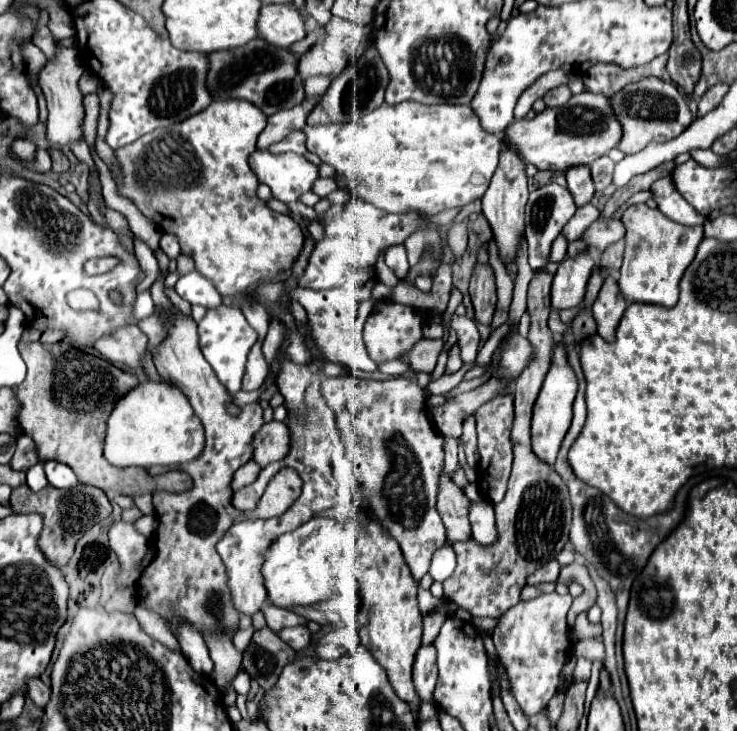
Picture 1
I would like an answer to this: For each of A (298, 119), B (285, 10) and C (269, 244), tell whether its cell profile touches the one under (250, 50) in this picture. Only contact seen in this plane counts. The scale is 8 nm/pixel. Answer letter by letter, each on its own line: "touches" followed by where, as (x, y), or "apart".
A: touches (288, 108)
B: touches (271, 43)
C: touches (243, 100)

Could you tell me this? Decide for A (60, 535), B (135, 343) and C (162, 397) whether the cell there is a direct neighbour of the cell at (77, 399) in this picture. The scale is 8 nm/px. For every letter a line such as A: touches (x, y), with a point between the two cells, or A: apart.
A: touches (97, 488)
B: touches (111, 362)
C: touches (105, 431)

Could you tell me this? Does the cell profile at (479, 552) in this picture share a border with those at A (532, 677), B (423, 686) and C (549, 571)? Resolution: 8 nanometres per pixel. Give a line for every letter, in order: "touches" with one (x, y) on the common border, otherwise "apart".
A: touches (509, 609)
B: apart
C: touches (537, 569)

